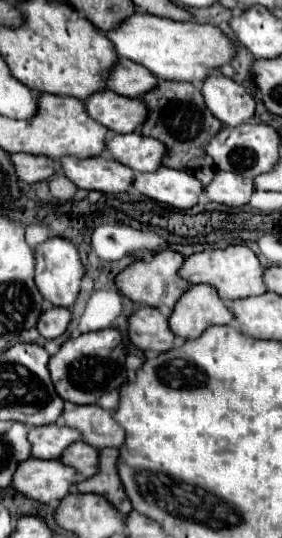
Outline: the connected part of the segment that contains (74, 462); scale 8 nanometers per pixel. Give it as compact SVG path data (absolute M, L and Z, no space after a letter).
M73 442L65 454L61 454L59 462L65 462L67 466L75 468L79 478L85 480L97 472L97 450L85 442Z

